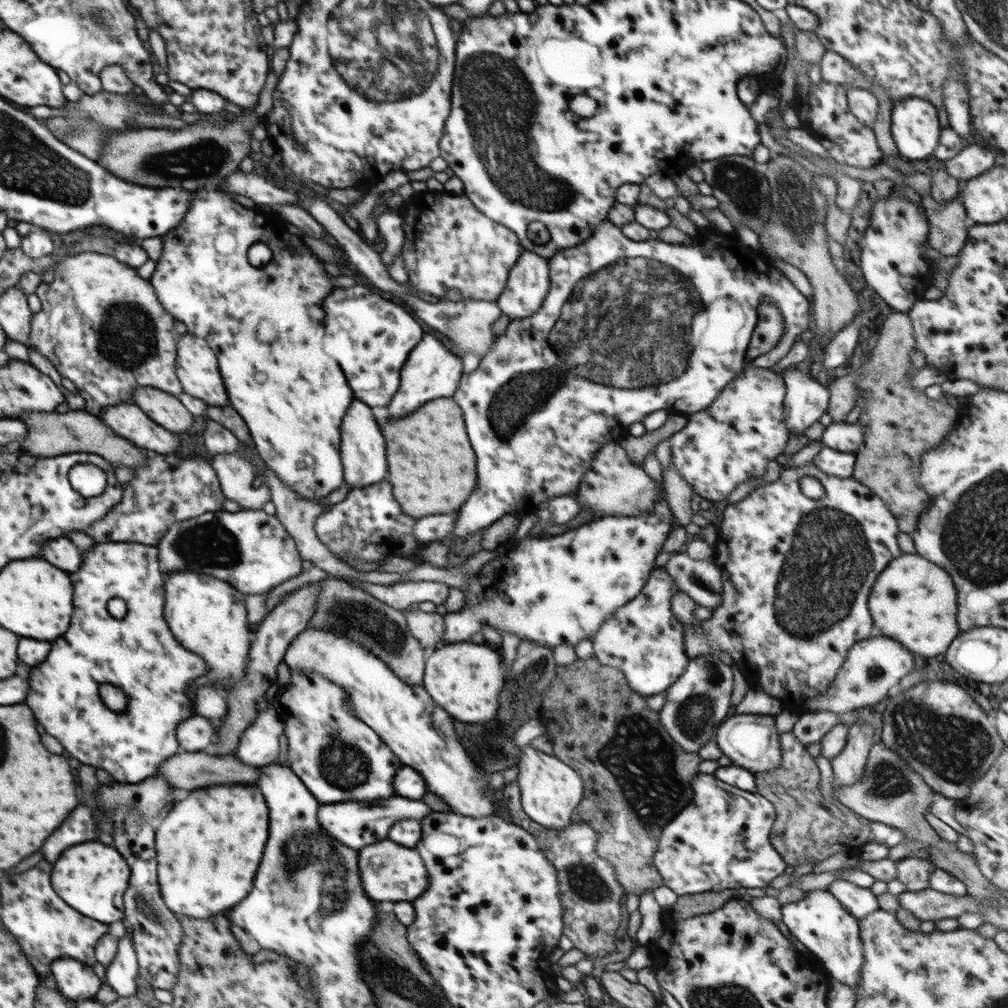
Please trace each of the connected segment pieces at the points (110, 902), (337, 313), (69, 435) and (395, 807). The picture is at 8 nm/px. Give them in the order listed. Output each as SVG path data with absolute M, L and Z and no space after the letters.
M98 840L98 842L76 844L64 850L58 862L54 864L52 886L56 894L60 894L60 898L68 902L68 906L76 908L88 918L110 925L124 918L125 904L122 896L128 888L130 875L130 868L126 860L118 854L118 850L104 843L100 844Z
M357 284L352 287L335 287L323 300L325 310L324 350L336 358L344 370L348 384L356 399L368 406L386 406L400 386L401 368L411 350L421 341L422 326L400 305L372 293L370 288Z
M72 409L66 413L58 412L23 412L17 414L18 419L25 422L29 428L25 439L21 442L23 450L31 451L32 454L46 457L84 452L88 454L99 454L114 467L126 466L129 471L141 465L148 454L145 449L116 434L109 426L106 426L100 418L87 413L84 410Z
M394 795L390 798L379 798L376 801L366 802L342 802L342 804L322 804L317 812L317 819L320 826L330 836L334 837L338 842L354 848L354 850L360 850L372 842L378 842L378 840L386 840L386 832L389 832L390 828L394 826L395 822L402 820L402 818L414 818L414 820L422 820L426 818L426 814L430 814L430 806L424 804L422 800L408 800L403 796Z

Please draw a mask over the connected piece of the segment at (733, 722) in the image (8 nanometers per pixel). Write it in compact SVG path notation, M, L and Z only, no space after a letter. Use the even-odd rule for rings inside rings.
M737 714L719 725L714 739L733 765L753 773L774 770L782 763L780 735L774 726L774 719L766 715Z

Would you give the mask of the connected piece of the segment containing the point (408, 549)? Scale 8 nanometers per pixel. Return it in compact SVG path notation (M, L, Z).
M384 480L362 489L350 489L344 501L321 512L316 519L315 533L317 540L340 560L350 554L368 562L377 561L384 556L409 558L415 547L423 549L427 545L416 543L414 539L413 528L416 521L398 508L398 502L392 496L392 486L388 484L388 480Z

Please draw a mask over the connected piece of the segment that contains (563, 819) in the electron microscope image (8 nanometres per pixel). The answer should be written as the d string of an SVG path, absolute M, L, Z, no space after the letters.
M532 745L521 748L517 765L517 783L523 811L534 821L549 829L565 829L572 821L572 810L583 797L582 777L566 763L545 754Z

